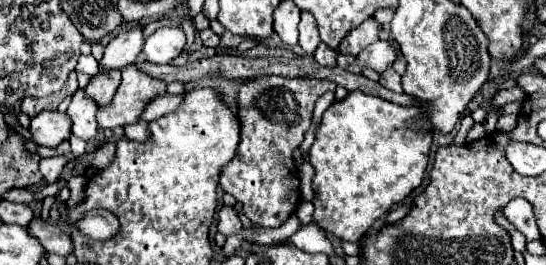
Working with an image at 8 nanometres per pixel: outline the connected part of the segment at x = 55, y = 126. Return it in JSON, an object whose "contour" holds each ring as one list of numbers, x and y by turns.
{"contour":[[41,111,31,119,29,127,33,139,45,147,57,147,71,135,71,119,61,111]]}

